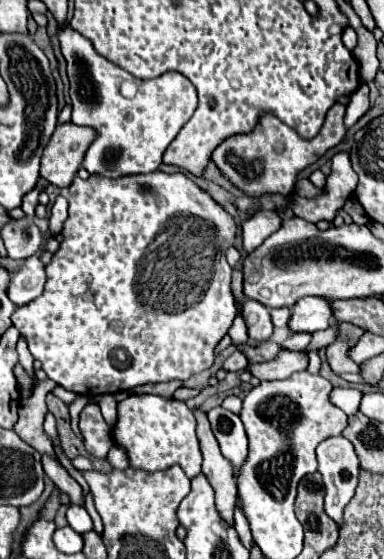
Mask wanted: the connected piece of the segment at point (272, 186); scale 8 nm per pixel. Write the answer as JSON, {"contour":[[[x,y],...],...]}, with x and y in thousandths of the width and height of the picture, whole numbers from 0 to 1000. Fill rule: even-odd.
{"contour":[[[870,186],[859,193],[854,208],[849,208],[849,218],[844,218],[839,233],[813,250],[786,250],[776,243],[776,236],[766,236],[755,225],[745,225],[724,211],[714,211],[714,218],[693,218],[693,225],[688,222],[672,222],[656,240],[604,243],[589,254],[578,254],[557,268],[552,286],[573,301],[578,315],[599,329],[615,333],[620,340],[630,340],[635,347],[646,347],[651,354],[682,354],[693,347],[755,351],[755,343],[766,343],[771,315],[797,297],[818,293],[833,279],[844,279],[859,265],[880,261],[891,254],[891,247],[901,243],[896,204],[901,204],[901,190]],[[719,254],[734,254],[740,258],[740,272],[734,275],[724,275],[714,268],[714,258]]]}

